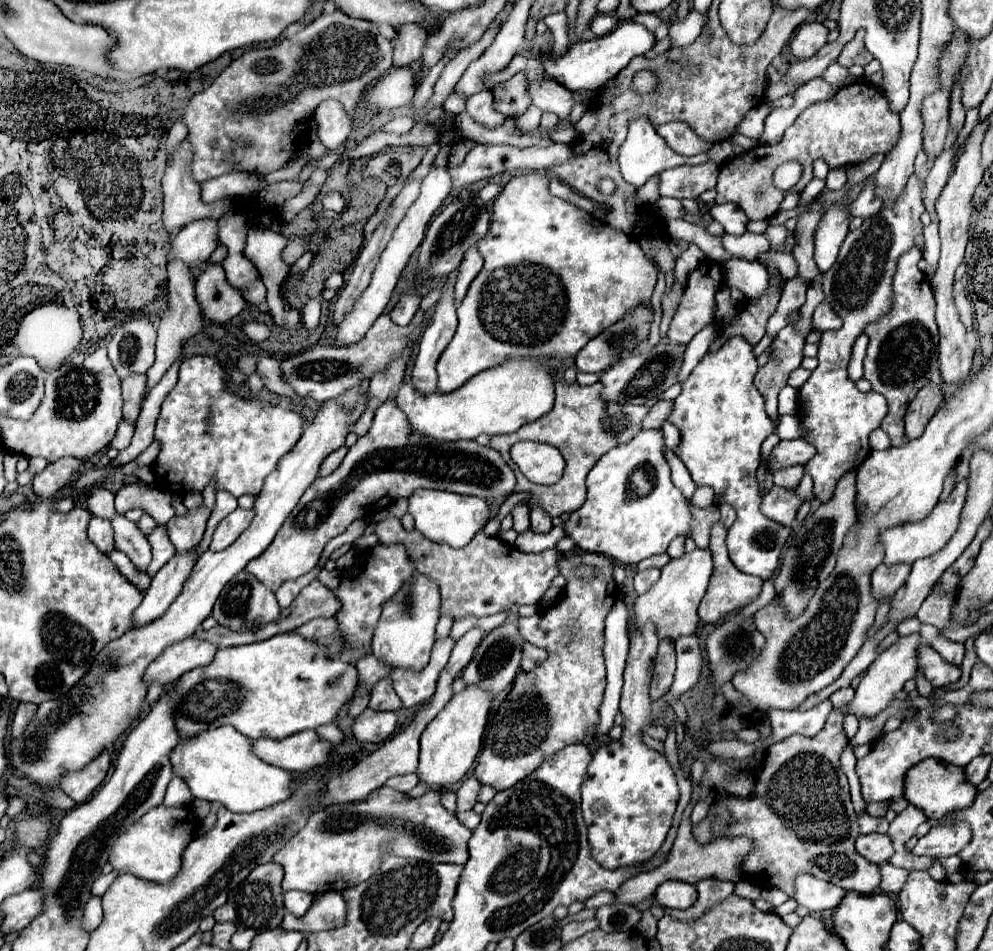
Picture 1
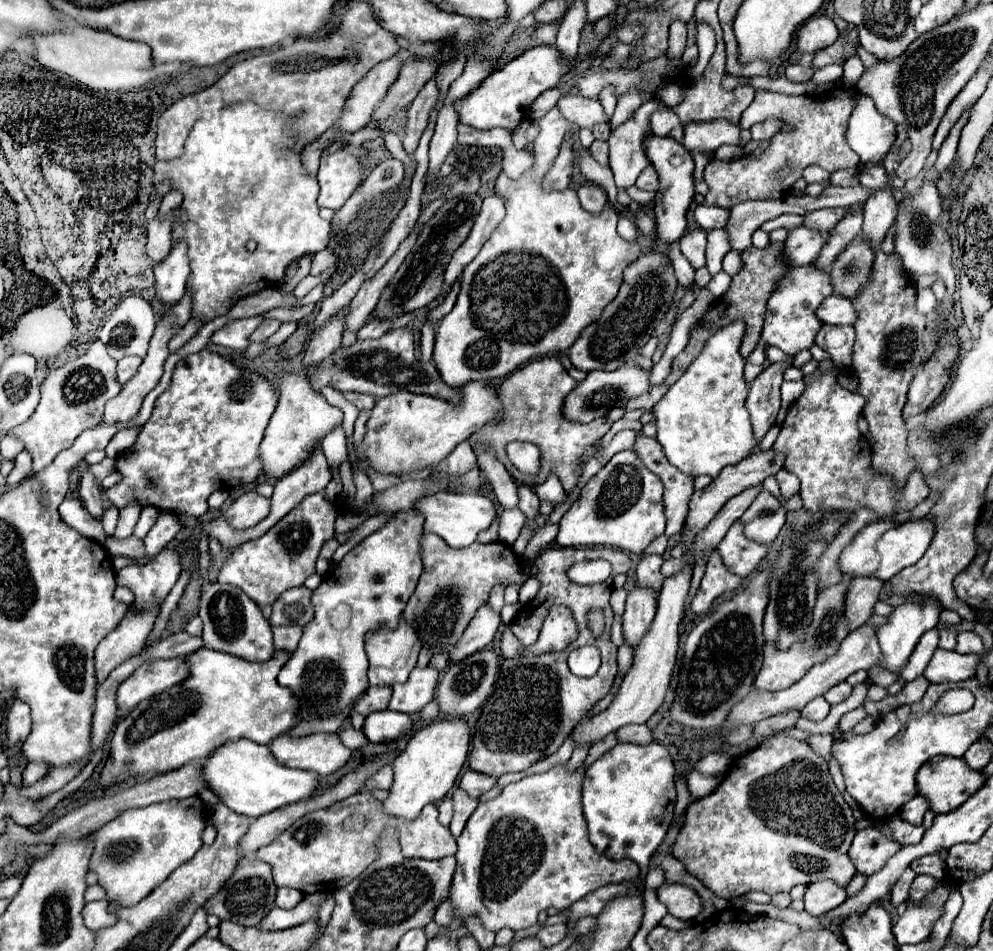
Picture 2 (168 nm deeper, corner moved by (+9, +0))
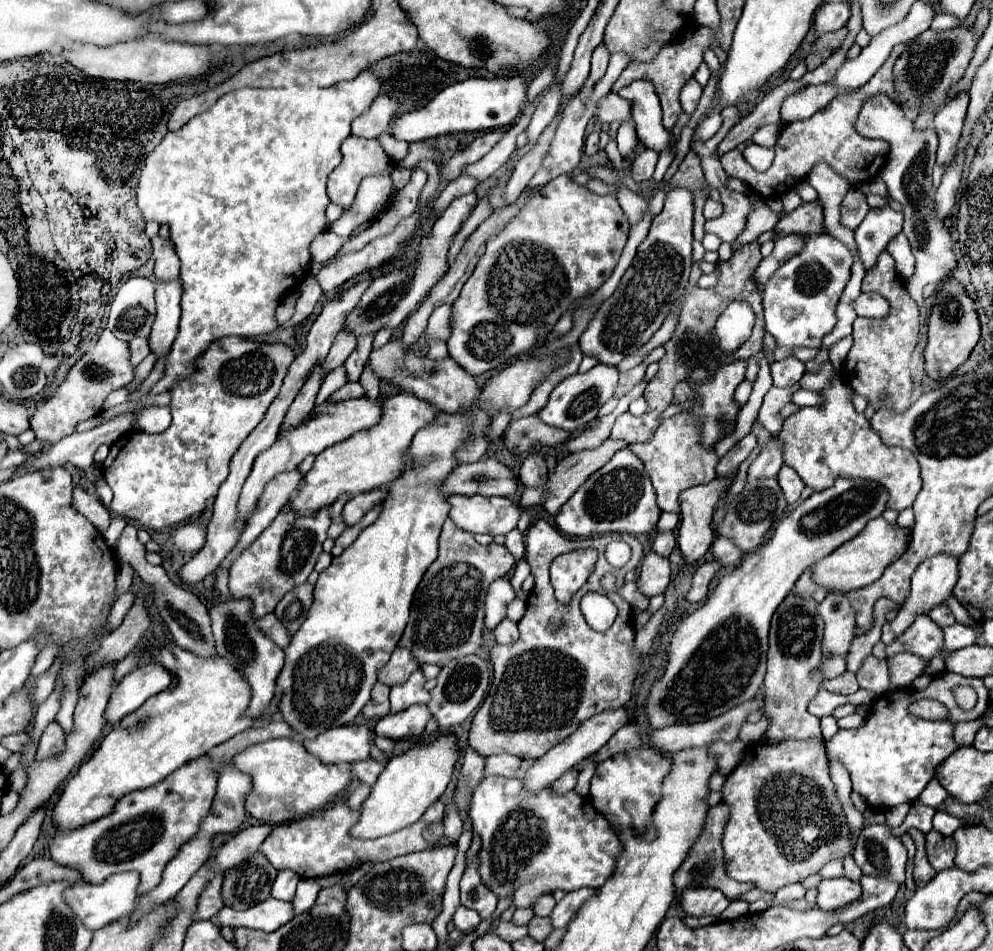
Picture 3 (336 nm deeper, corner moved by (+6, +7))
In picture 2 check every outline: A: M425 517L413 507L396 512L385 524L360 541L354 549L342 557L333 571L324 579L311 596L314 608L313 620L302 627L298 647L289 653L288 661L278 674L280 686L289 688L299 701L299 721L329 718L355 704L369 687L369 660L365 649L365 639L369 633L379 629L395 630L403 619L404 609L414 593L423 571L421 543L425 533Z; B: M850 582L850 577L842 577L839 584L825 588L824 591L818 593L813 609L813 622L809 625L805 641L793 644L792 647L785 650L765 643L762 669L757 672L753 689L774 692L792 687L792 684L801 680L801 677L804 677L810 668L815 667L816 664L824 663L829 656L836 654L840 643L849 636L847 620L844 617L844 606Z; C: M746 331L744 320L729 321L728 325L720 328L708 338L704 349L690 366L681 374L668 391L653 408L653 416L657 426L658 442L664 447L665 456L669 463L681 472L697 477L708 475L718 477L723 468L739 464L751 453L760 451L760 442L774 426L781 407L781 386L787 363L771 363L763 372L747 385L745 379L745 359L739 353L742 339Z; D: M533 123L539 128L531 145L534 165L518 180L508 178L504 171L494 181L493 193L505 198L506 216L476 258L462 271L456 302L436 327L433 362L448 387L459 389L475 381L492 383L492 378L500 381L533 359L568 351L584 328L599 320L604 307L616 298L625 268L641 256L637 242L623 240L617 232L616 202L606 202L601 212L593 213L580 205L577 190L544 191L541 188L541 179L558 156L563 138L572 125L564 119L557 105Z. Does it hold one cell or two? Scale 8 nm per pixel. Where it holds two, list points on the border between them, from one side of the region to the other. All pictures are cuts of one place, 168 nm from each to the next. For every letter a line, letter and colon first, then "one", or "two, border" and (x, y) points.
A: one
B: one
C: two, border (749, 385), (744, 404), (755, 440), (752, 452)
D: one

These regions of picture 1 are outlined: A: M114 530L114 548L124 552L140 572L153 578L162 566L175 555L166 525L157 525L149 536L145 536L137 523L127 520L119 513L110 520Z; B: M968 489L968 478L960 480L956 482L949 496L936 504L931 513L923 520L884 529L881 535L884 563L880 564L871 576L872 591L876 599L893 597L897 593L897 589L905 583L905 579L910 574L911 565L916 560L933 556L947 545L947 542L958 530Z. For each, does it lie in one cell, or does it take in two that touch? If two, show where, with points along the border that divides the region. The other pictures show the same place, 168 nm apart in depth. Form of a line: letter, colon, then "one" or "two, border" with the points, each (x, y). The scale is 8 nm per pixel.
A: two, border (146, 536), (151, 549), (151, 560), (146, 567), (146, 571)
B: two, border (883, 563), (904, 562), (910, 565)

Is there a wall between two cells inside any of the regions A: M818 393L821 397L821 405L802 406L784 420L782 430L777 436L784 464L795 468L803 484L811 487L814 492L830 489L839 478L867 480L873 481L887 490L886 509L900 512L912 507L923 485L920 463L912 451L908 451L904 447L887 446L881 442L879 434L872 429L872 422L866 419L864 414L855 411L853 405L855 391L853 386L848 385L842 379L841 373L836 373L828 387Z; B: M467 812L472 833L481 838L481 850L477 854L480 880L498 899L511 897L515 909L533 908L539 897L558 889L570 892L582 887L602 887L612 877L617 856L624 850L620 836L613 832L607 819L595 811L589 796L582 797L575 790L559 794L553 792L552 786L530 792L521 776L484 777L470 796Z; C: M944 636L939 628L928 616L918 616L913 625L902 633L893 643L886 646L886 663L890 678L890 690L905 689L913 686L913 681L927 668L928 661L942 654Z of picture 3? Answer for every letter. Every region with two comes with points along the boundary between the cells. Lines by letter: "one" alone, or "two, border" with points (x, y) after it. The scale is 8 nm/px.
A: one
B: one
C: two, border (887, 657), (895, 653), (912, 653), (927, 661)

